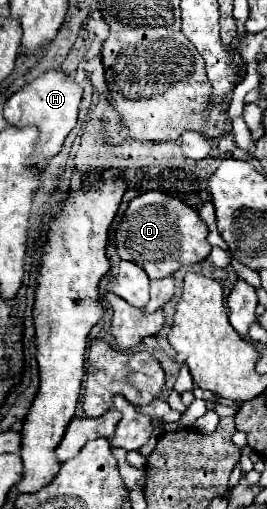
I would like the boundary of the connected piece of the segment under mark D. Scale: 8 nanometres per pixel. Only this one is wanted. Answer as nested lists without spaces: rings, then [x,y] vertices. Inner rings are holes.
[[[154,190],[144,192],[130,200],[114,232],[116,254],[122,260],[130,260],[134,264],[142,262],[142,258],[160,262],[160,266],[140,266],[150,280],[166,278],[182,266],[204,260],[212,250],[212,246],[206,242],[206,236],[208,236],[208,228],[200,220],[194,208],[186,206],[184,202],[164,192],[154,192]],[[162,254],[168,254],[168,260],[162,260]]]

